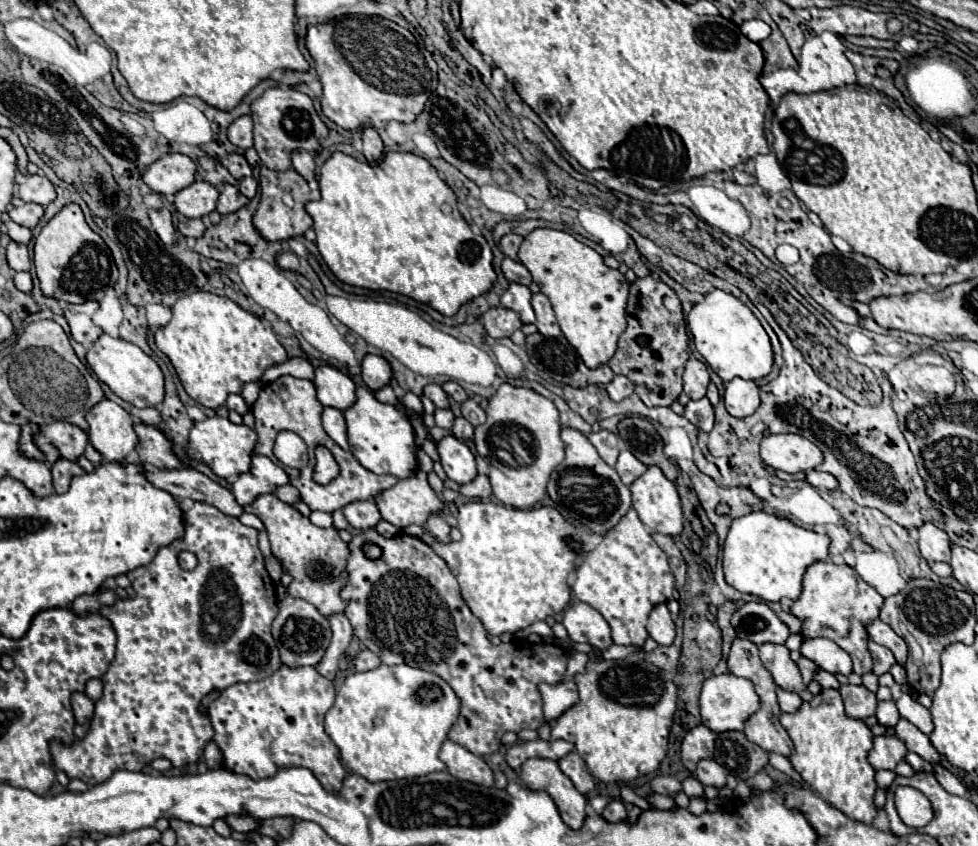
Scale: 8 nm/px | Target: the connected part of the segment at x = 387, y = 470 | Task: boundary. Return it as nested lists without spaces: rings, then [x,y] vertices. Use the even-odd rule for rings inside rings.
[[[358,387],[356,401],[344,411],[344,417],[348,425],[350,451],[360,461],[360,465],[378,475],[394,475],[398,479],[410,477],[416,471],[414,429],[404,411],[400,411],[396,405],[378,401],[370,389]]]

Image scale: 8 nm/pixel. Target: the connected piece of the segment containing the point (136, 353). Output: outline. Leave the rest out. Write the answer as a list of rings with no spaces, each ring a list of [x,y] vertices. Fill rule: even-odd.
[[[102,335],[94,347],[88,351],[88,363],[102,383],[106,383],[120,399],[132,403],[134,407],[156,407],[164,399],[164,375],[158,363],[148,357],[138,345]]]

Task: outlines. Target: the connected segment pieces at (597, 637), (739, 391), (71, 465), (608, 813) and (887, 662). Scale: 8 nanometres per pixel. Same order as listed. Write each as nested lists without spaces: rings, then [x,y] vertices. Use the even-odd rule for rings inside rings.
[[[574,601],[570,607],[566,607],[562,625],[566,627],[570,639],[576,643],[590,643],[600,651],[604,651],[612,645],[608,623],[588,603]]]
[[[736,377],[736,379],[726,383],[724,401],[726,401],[726,411],[730,415],[734,415],[734,417],[748,417],[760,405],[758,385],[754,381],[746,381],[746,379]]]
[[[58,459],[58,461],[52,465],[52,483],[54,483],[54,491],[56,491],[56,493],[68,491],[72,477],[82,475],[82,473],[84,473],[84,469],[78,467],[78,463],[68,461],[68,459]]]
[[[612,799],[608,805],[606,805],[606,809],[602,811],[602,817],[606,819],[606,821],[622,821],[622,819],[626,819],[626,807],[624,807],[624,803],[622,801],[618,801],[618,799]]]
[[[870,641],[868,647],[870,647],[870,653],[872,653],[872,661],[874,661],[874,669],[872,671],[876,675],[882,675],[882,673],[890,671],[892,665],[896,663],[892,651],[886,649],[886,647],[882,647],[882,645],[878,645],[878,643],[874,643],[874,641]]]

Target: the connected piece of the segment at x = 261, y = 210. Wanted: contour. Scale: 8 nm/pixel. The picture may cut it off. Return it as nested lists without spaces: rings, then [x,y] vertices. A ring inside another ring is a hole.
[[[262,167],[260,189],[262,189],[262,199],[260,199],[260,205],[254,213],[254,227],[258,229],[258,233],[264,239],[284,241],[284,239],[290,239],[296,235],[304,235],[304,231],[312,227],[314,221],[304,211],[304,203],[310,197],[310,187],[308,187],[306,179],[302,179],[302,175],[298,175],[298,171],[288,169],[284,173],[276,173],[276,171]],[[286,197],[290,197],[290,201],[286,201]]]

